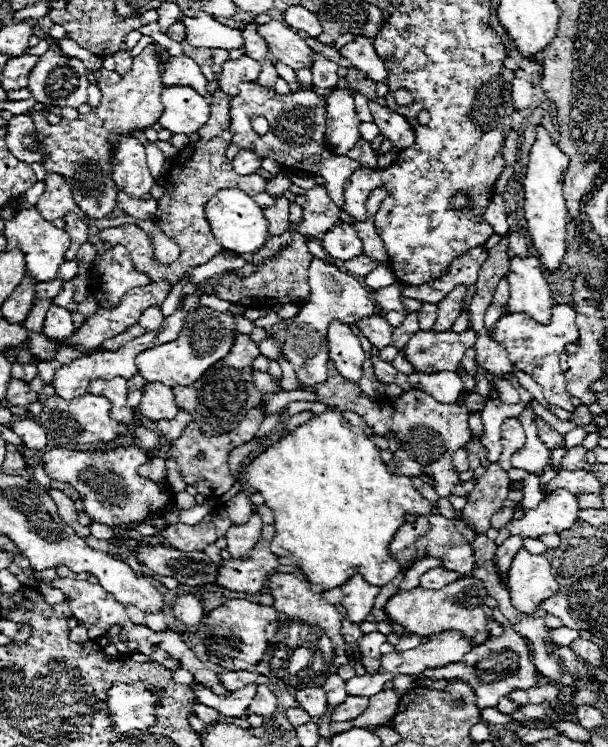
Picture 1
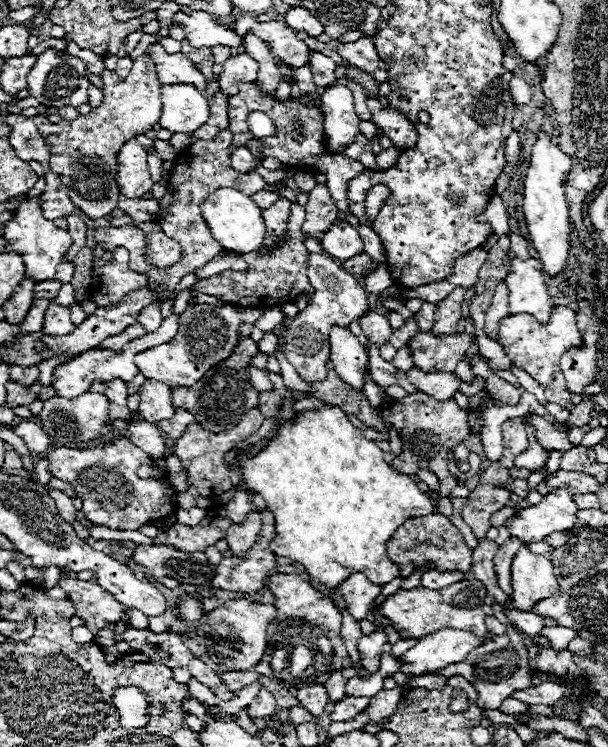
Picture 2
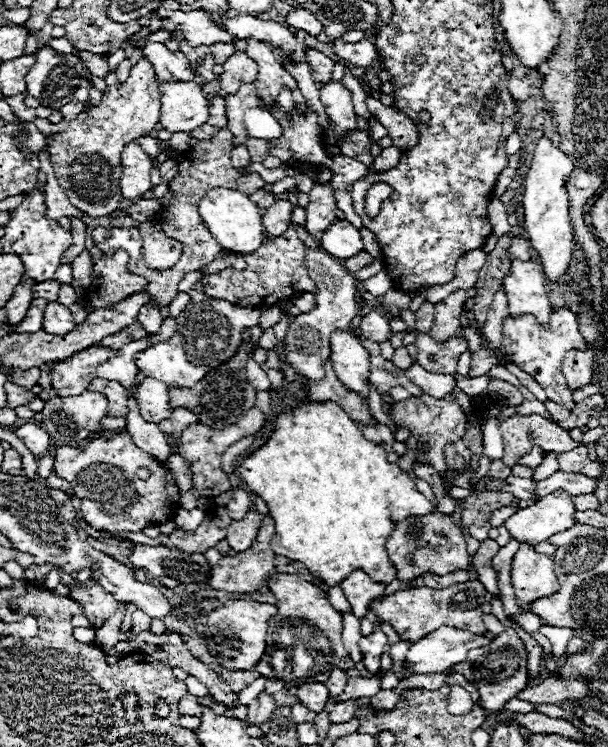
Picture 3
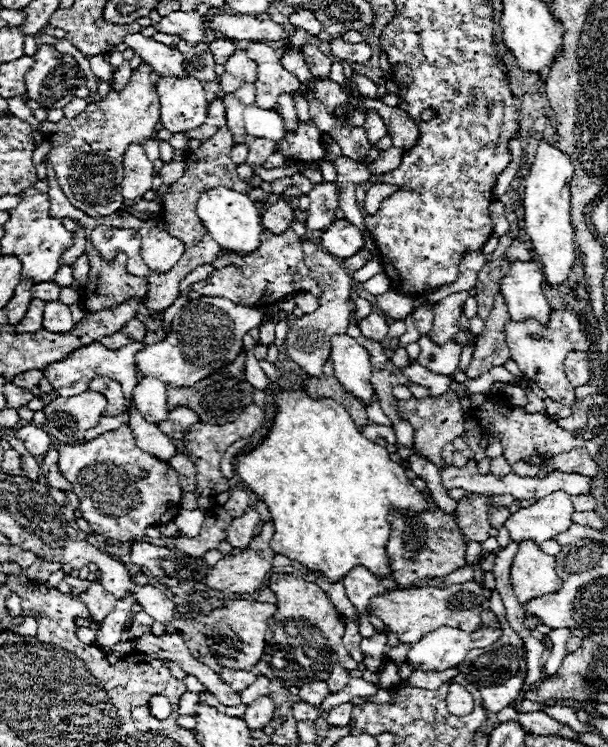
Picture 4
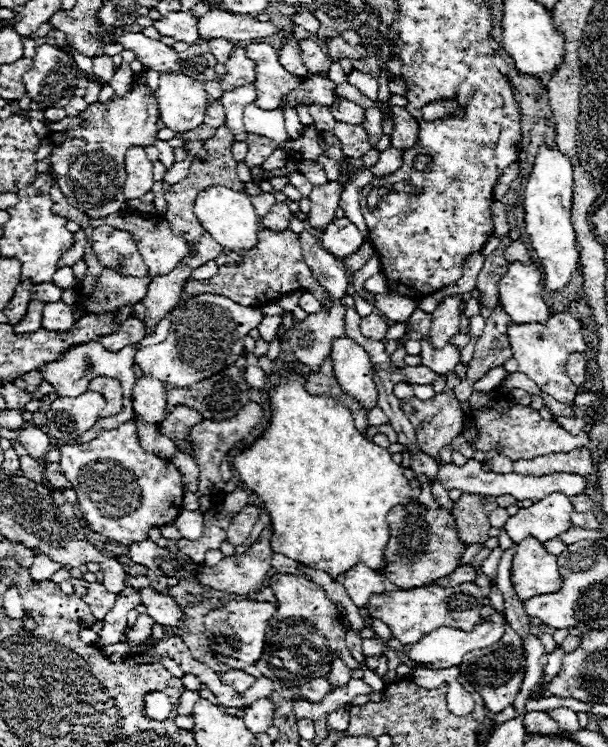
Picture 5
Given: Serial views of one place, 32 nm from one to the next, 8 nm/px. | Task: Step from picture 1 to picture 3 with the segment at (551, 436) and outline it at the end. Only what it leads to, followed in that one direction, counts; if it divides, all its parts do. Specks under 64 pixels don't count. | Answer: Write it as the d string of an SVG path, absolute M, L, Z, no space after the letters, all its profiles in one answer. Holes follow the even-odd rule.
M540 414L530 416L508 416L500 422L500 434L504 440L504 462L508 466L514 466L518 458L526 456L534 446L542 448L542 452L568 452L582 442L576 442L570 438L570 432L560 428L556 422L546 420Z

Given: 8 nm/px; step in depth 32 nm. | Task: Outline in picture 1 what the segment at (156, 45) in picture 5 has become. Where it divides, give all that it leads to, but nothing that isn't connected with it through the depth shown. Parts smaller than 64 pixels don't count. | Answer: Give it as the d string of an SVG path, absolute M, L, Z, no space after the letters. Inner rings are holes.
M168 56L166 64L162 66L162 82L166 86L172 84L186 84L196 88L196 92L200 92L202 96L206 96L206 86L208 80L204 78L204 74L200 72L198 64L194 60L190 60L188 56Z

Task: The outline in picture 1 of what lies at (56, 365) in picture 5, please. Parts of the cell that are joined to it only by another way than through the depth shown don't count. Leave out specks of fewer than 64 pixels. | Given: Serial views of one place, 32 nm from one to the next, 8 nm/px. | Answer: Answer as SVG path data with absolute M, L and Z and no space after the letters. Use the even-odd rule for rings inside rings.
M196 290L192 296L186 298L182 310L176 310L172 316L164 318L164 322L162 322L162 326L160 326L158 330L154 330L154 332L146 332L144 336L126 342L118 352L110 352L110 350L94 352L94 350L90 350L90 352L86 352L86 356L78 358L78 360L72 360L70 364L58 368L56 374L54 374L54 380L52 380L52 386L56 388L56 394L62 396L62 398L82 396L82 394L88 392L88 384L90 384L90 380L96 380L96 378L114 378L114 376L122 376L124 380L130 380L134 374L138 374L138 368L136 368L136 364L134 364L136 354L138 354L138 352L144 352L146 348L154 348L154 346L158 346L158 344L176 340L176 336L178 336L178 332L182 330L182 324L184 324L184 314L186 314L188 310L194 310L194 308L198 306L198 296L200 296L200 294L202 294L202 292Z

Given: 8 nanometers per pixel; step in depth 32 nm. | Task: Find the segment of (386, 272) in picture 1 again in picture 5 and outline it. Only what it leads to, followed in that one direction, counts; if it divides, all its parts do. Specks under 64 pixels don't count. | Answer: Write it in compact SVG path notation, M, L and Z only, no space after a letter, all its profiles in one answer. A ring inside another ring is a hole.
M382 274L370 276L370 278L366 280L366 288L368 288L372 294L384 294L384 292L388 292L388 288L386 288L386 278L384 278Z

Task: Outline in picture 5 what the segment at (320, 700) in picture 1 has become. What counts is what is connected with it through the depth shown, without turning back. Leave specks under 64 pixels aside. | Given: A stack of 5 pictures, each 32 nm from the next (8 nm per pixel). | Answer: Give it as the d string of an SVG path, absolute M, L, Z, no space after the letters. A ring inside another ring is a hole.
M312 678L304 686L300 686L300 696L310 700L310 702L320 702L328 692L330 692L330 682L328 678Z

